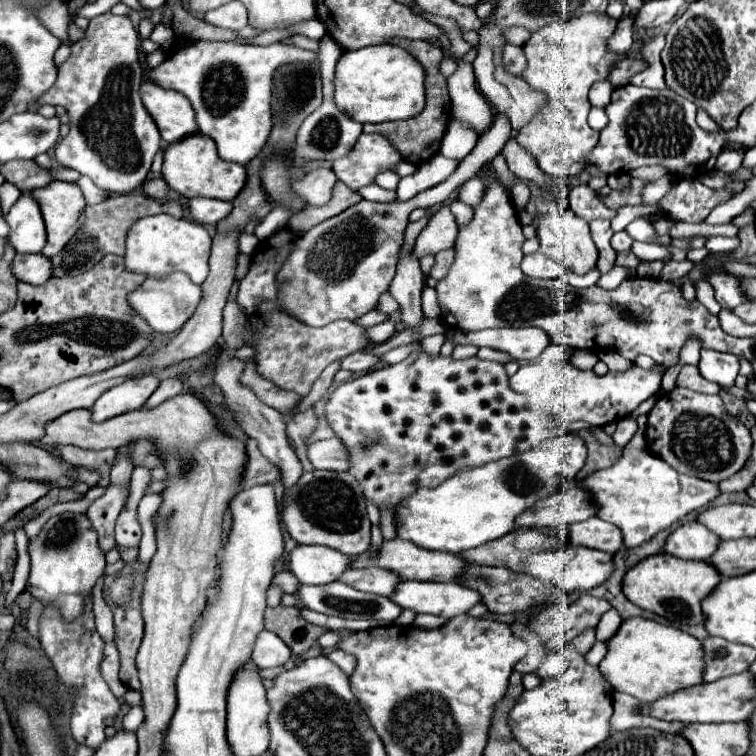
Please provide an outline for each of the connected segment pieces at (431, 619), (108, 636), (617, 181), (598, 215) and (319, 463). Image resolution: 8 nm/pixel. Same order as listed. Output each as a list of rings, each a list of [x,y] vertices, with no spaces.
[[[417,615],[415,619],[415,627],[421,627],[421,629],[435,629],[435,627],[441,627],[445,625],[447,619],[441,619],[441,617],[435,617],[435,615]]]
[[[97,579],[93,587],[93,611],[95,611],[95,625],[99,635],[105,641],[113,641],[113,611],[103,595],[103,579]]]
[[[618,173],[608,176],[607,184],[612,190],[625,191],[629,189],[631,177],[628,173]]]
[[[579,183],[571,189],[571,211],[585,219],[587,223],[593,219],[613,219],[615,211],[613,209],[605,209],[605,205],[601,205],[601,201],[597,201],[597,193],[591,191],[585,183]]]
[[[339,437],[311,443],[309,461],[313,463],[315,469],[329,469],[329,471],[349,471],[351,469],[351,461]]]

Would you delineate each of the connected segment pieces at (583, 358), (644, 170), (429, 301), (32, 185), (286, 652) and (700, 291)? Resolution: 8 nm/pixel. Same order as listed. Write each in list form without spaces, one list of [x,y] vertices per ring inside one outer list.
[[[577,349],[571,357],[571,363],[577,365],[579,369],[593,369],[593,365],[597,363],[597,353],[595,351],[585,351],[585,349]]]
[[[641,167],[641,169],[635,169],[629,173],[631,177],[637,177],[637,179],[643,179],[643,181],[657,181],[661,177],[667,177],[667,169],[663,167]]]
[[[431,287],[423,289],[423,313],[425,313],[425,317],[439,317],[437,293]]]
[[[9,161],[1,165],[1,175],[9,181],[15,183],[21,191],[33,191],[39,187],[45,187],[55,181],[51,171],[39,167],[35,161]]]
[[[261,631],[253,643],[251,651],[251,661],[259,669],[267,667],[279,667],[285,665],[291,657],[291,649],[275,635],[269,631]]]
[[[699,279],[696,281],[696,286],[696,299],[702,303],[711,314],[718,315],[722,307],[715,299],[714,290],[710,283],[706,279]]]

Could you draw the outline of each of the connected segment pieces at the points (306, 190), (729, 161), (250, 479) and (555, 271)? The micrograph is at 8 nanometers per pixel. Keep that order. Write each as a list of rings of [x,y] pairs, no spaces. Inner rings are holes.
[[[315,169],[309,171],[305,177],[293,183],[293,191],[309,205],[325,205],[331,199],[331,189],[335,185],[337,177],[331,169]]]
[[[723,149],[717,157],[715,169],[723,171],[723,173],[735,173],[741,165],[743,165],[743,157],[745,157],[745,149]]]
[[[247,439],[247,465],[245,465],[245,479],[241,489],[263,483],[275,483],[275,481],[281,481],[279,467],[269,463],[269,459],[259,451],[257,441]]]
[[[533,253],[533,255],[525,255],[521,261],[521,269],[525,275],[535,277],[535,279],[559,279],[565,277],[565,269],[561,269],[561,265],[557,265],[553,259],[541,255],[541,253]]]

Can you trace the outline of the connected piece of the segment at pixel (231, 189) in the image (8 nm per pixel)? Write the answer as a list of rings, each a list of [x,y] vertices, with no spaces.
[[[193,133],[181,141],[171,143],[163,155],[163,179],[169,187],[183,197],[211,197],[211,199],[225,199],[231,201],[245,185],[245,167],[239,163],[225,163],[219,159],[215,141],[207,135]]]

